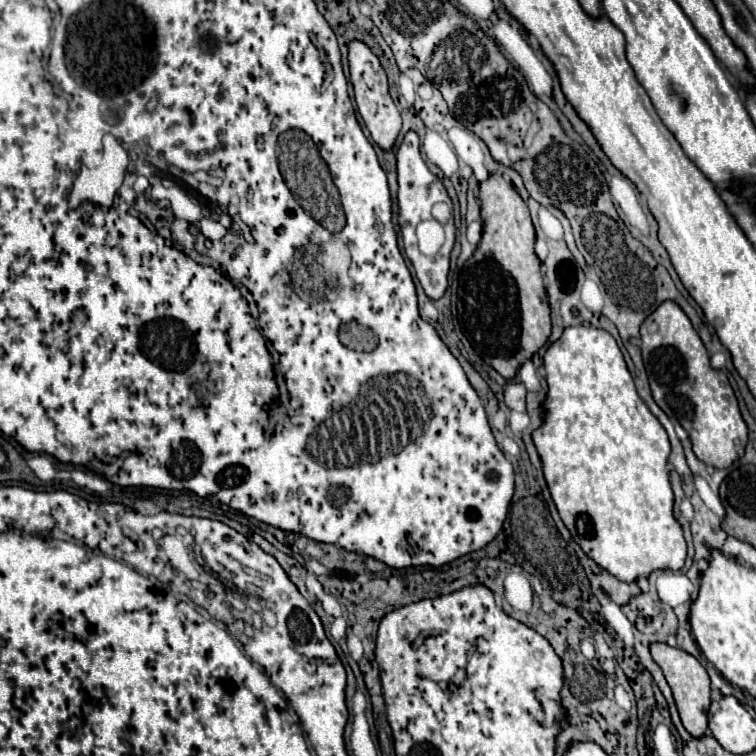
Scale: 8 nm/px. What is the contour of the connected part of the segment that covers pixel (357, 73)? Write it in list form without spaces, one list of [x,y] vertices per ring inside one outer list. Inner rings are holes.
[[[350,42],[348,44],[348,62],[350,62],[350,80],[354,86],[354,98],[358,104],[358,112],[366,124],[366,128],[370,130],[372,140],[384,148],[390,150],[398,138],[398,132],[402,128],[402,120],[400,120],[400,112],[394,106],[390,94],[388,94],[388,82],[386,82],[386,72],[380,66],[380,60],[370,52],[370,48],[364,42]]]

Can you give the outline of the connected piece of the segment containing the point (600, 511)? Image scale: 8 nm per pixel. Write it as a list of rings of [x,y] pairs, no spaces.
[[[568,326],[564,328],[562,336],[550,344],[550,348],[544,354],[544,370],[546,370],[546,382],[548,382],[548,392],[546,392],[546,400],[544,400],[544,422],[542,426],[538,426],[532,432],[532,440],[534,446],[540,454],[542,460],[542,470],[544,470],[544,478],[548,484],[548,490],[552,494],[552,500],[560,512],[562,522],[566,524],[566,528],[570,530],[574,542],[580,544],[580,548],[604,570],[608,570],[612,576],[616,576],[618,580],[624,582],[634,582],[638,576],[646,576],[652,570],[680,570],[684,566],[686,560],[686,542],[682,536],[682,528],[676,522],[674,514],[672,514],[672,506],[674,506],[674,494],[670,488],[670,480],[668,480],[668,472],[666,472],[666,462],[668,462],[668,454],[670,454],[670,442],[668,442],[668,434],[664,432],[664,426],[656,420],[656,416],[644,408],[642,398],[636,392],[634,380],[626,368],[624,356],[616,344],[616,340],[602,328],[594,328],[594,326]]]

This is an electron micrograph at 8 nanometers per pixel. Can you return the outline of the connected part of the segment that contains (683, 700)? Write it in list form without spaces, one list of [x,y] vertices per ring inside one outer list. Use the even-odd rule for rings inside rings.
[[[656,642],[650,646],[650,654],[654,658],[654,662],[662,668],[666,682],[672,688],[674,694],[674,702],[680,714],[680,720],[684,724],[684,728],[692,734],[692,736],[702,736],[708,728],[708,720],[706,720],[706,712],[708,712],[708,704],[710,704],[710,678],[704,670],[704,666],[688,652],[680,650],[680,648],[672,648],[664,642]]]

